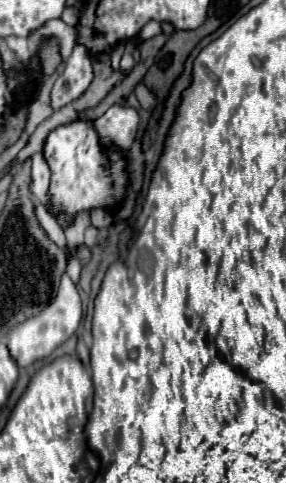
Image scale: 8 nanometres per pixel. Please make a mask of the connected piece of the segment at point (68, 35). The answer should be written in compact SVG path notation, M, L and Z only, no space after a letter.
M60 18L53 19L44 24L40 29L36 30L36 33L30 37L30 39L46 39L52 38L58 42L61 47L62 64L58 67L58 73L63 72L65 63L72 53L75 45L75 28L70 27L64 23Z

